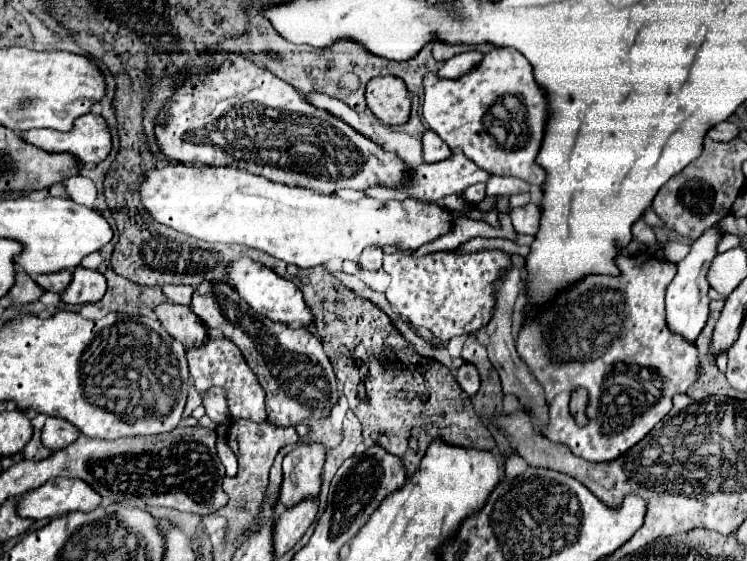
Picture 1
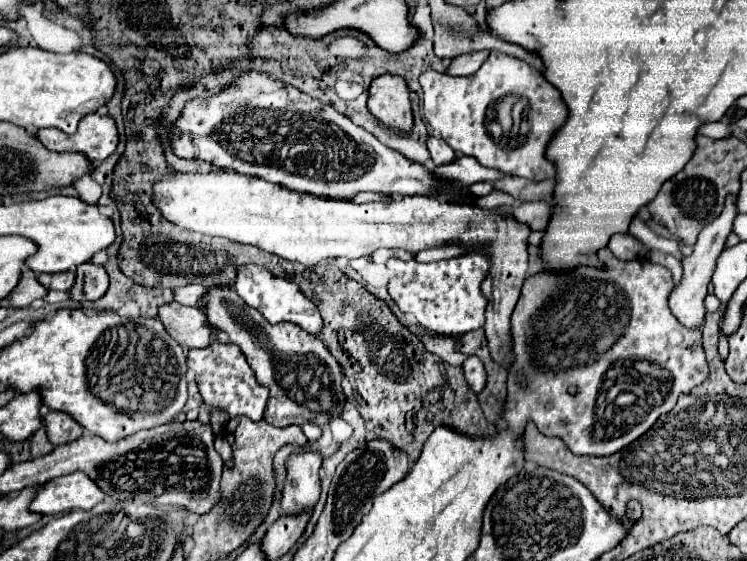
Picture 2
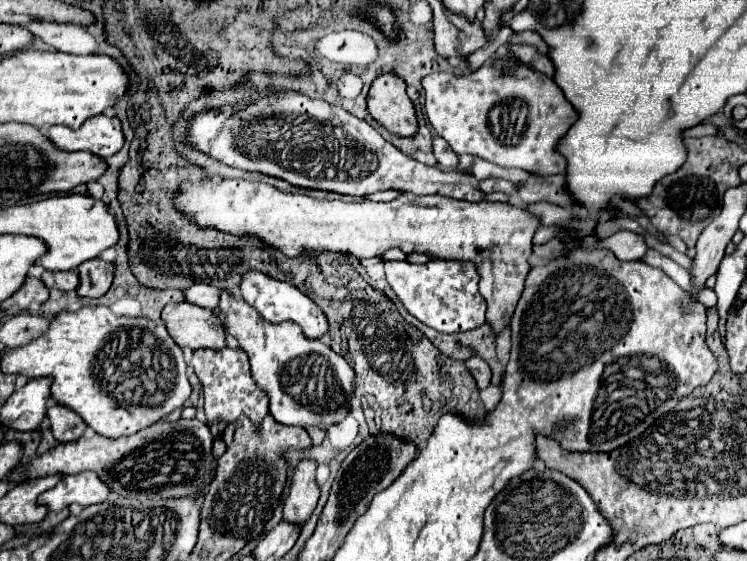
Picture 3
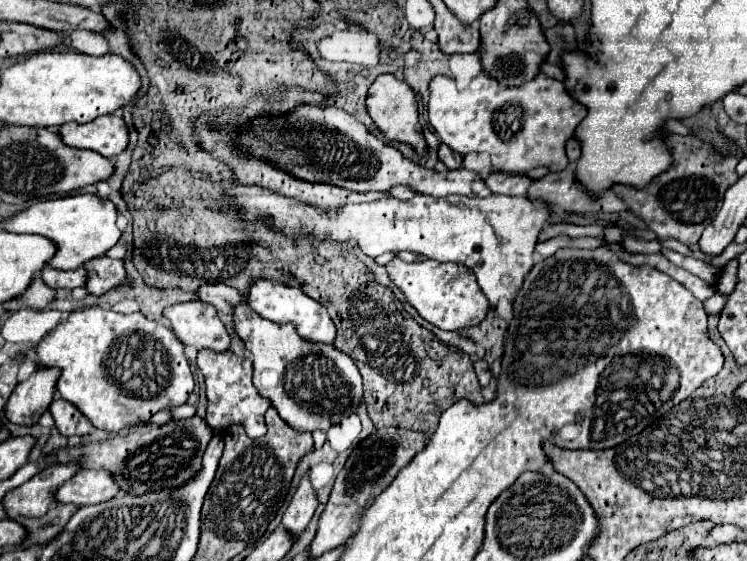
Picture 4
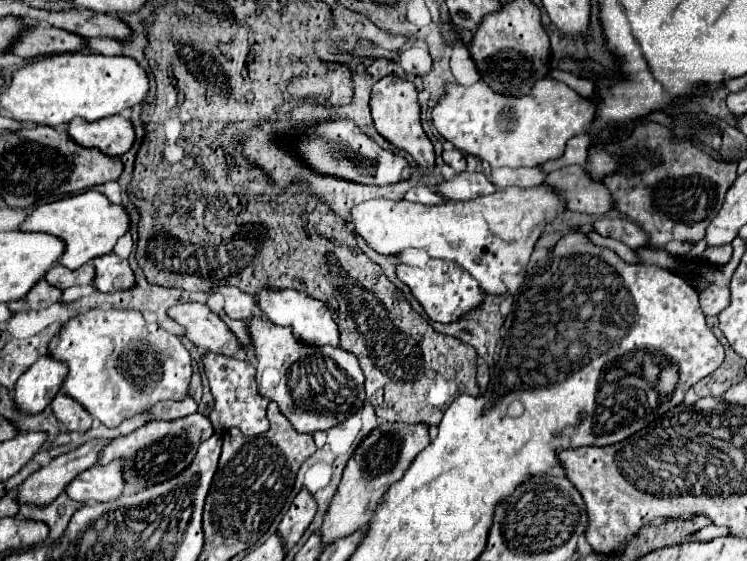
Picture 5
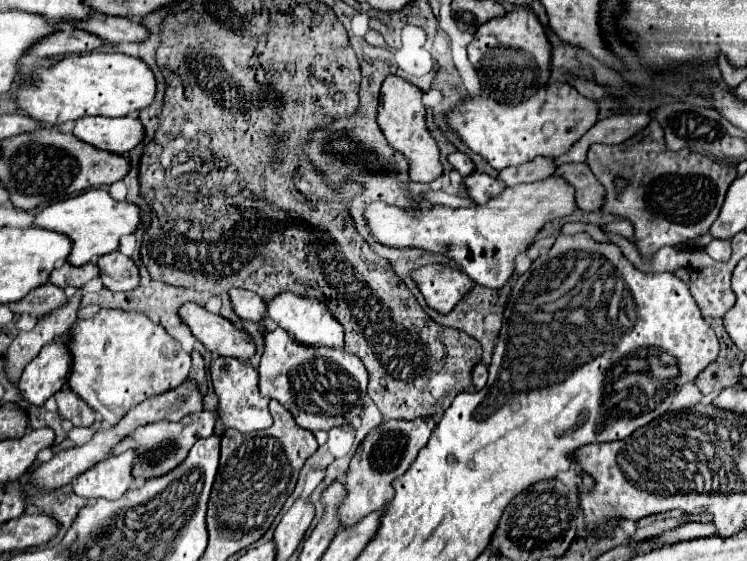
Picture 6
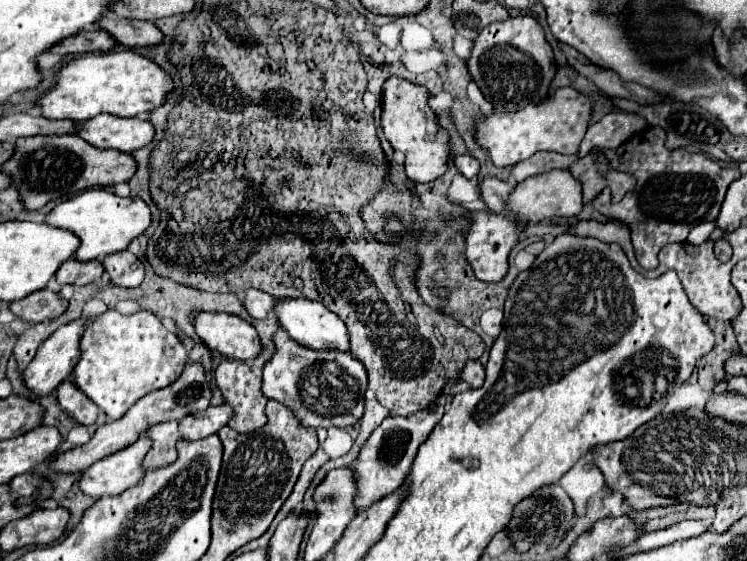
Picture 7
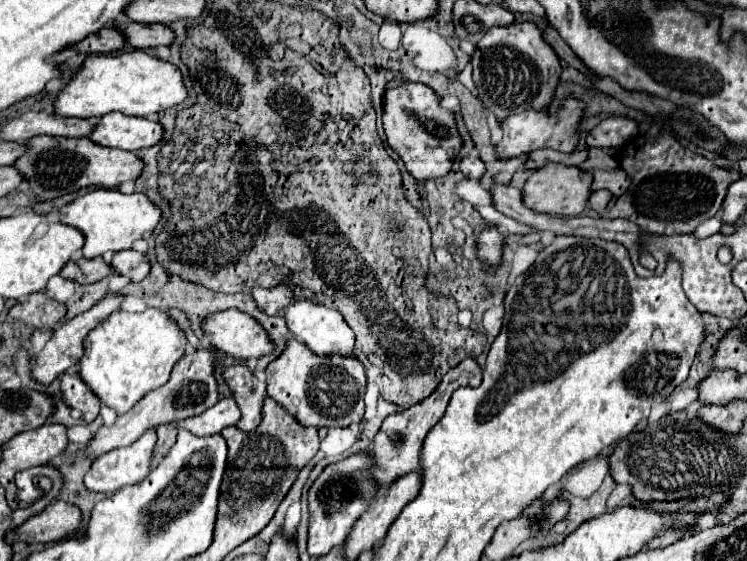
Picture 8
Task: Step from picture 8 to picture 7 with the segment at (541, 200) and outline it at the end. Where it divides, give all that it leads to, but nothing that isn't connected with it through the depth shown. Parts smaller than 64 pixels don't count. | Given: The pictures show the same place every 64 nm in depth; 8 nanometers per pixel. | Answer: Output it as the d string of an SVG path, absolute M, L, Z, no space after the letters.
M552 170L544 176L536 176L532 180L524 180L516 184L516 188L510 192L508 202L502 212L492 210L480 210L480 212L468 212L470 226L464 228L464 240L466 240L466 262L472 266L472 272L478 280L496 284L508 274L508 256L510 250L522 240L518 224L538 224L544 218L574 218L582 210L582 198L580 198L580 184L572 180L572 174L568 170Z

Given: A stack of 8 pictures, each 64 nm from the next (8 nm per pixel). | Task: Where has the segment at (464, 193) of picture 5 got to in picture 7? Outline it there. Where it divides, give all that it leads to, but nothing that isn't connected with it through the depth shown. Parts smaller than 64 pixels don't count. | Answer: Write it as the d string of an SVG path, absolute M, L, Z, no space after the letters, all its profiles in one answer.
M486 176L486 178L478 180L478 188L480 188L482 202L490 210L500 210L500 208L504 208L504 200L508 198L508 192L512 192L514 184L506 182L506 180L498 180L498 178Z

